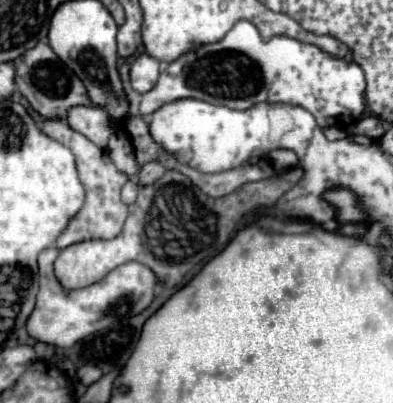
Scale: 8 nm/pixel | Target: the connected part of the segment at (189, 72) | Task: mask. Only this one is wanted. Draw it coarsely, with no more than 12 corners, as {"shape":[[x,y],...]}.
{"shape":[[242,19],[172,61],[140,113],[202,99],[364,117],[356,61]]}

